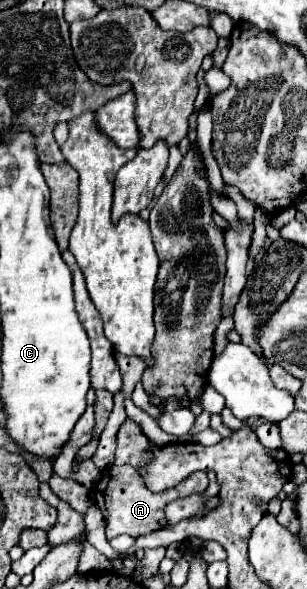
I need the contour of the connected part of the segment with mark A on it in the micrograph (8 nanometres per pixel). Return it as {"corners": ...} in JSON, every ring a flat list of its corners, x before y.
{"corners":[[110,466,102,472,102,478,96,482,92,496,104,514,108,540,112,540,120,534,128,534,128,536,138,538,138,536,144,536,148,532,154,532,154,530,160,530,166,526,164,506,170,500,184,498,184,496,190,496,194,492,204,492,206,486,208,486,206,472,194,472,188,478,184,478,180,484,166,488,164,492,152,492,146,488,144,478,136,470,132,470,132,466]]}

